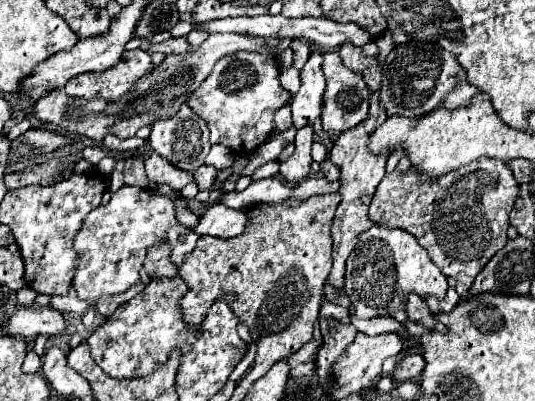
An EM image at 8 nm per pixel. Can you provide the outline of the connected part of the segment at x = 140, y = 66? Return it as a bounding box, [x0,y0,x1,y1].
[64,49,154,101]

